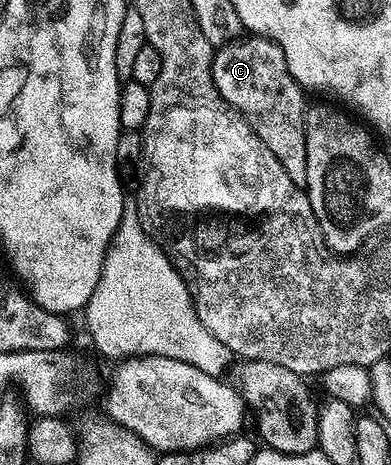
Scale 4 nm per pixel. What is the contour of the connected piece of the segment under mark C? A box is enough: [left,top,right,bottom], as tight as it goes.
[214,36,307,187]

